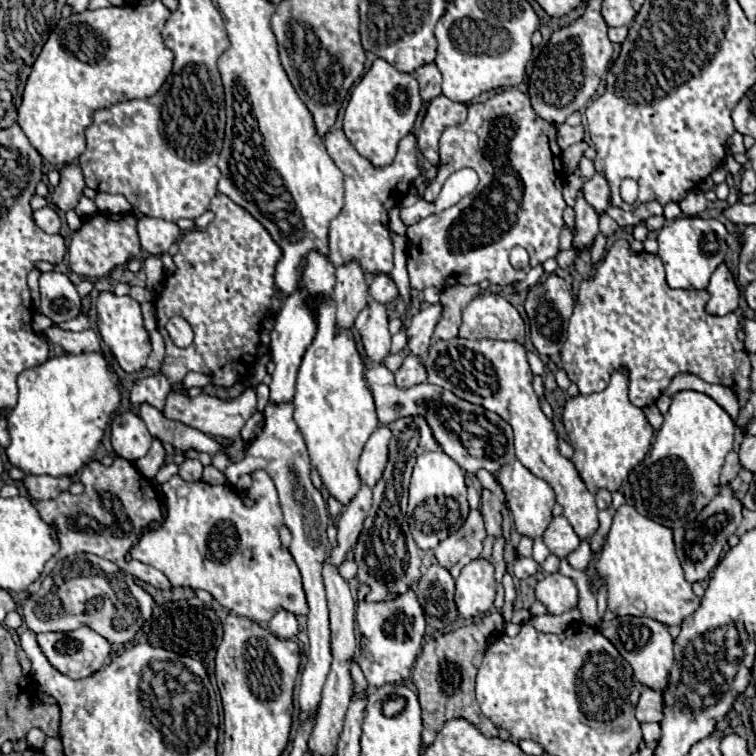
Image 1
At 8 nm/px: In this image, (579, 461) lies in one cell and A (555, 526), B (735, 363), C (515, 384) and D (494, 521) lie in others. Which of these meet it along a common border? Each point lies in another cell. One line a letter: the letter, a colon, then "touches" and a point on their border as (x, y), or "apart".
A: apart
B: touches (626, 389)
C: touches (581, 478)
D: apart

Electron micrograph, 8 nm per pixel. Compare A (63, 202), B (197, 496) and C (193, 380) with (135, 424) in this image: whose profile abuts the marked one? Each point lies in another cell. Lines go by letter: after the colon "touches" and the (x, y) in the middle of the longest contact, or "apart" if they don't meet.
A: apart
B: apart
C: apart

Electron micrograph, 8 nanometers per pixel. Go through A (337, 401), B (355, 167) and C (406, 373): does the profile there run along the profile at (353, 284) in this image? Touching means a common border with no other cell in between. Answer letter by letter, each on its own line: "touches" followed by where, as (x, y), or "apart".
A: touches (335, 318)
B: touches (357, 263)
C: apart

